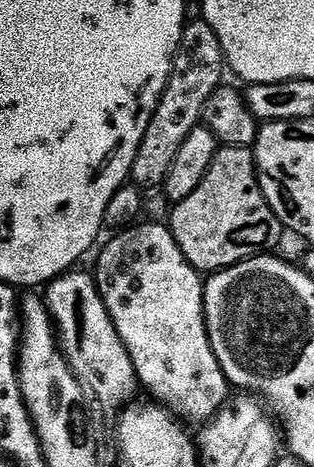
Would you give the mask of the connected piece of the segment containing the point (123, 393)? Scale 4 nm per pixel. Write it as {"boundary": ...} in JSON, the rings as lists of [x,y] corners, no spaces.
{"boundary":[[[70,271],[48,282],[43,300],[53,317],[61,354],[79,384],[90,394],[98,393],[107,408],[120,410],[130,400],[128,397],[139,389],[135,363],[131,363],[131,355],[123,339],[119,339],[119,331],[115,331],[96,276],[92,272],[77,272]]]}

